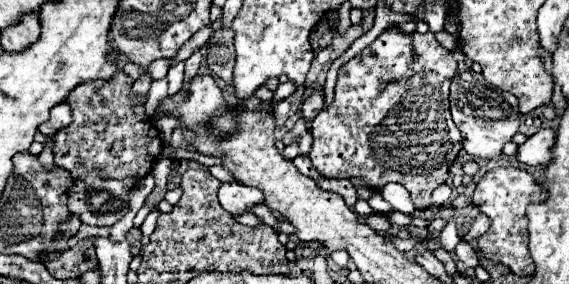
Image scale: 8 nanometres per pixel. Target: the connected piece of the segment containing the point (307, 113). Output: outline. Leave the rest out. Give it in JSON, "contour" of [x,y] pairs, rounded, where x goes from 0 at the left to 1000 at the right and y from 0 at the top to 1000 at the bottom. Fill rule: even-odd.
{"contour":[[[552,324],[548,338],[541,338],[538,352],[534,352],[534,366],[531,366],[531,380],[527,380],[527,415],[538,430],[538,437],[545,437],[555,408],[559,408],[559,394],[569,380],[569,338],[566,338],[566,324]]]}

